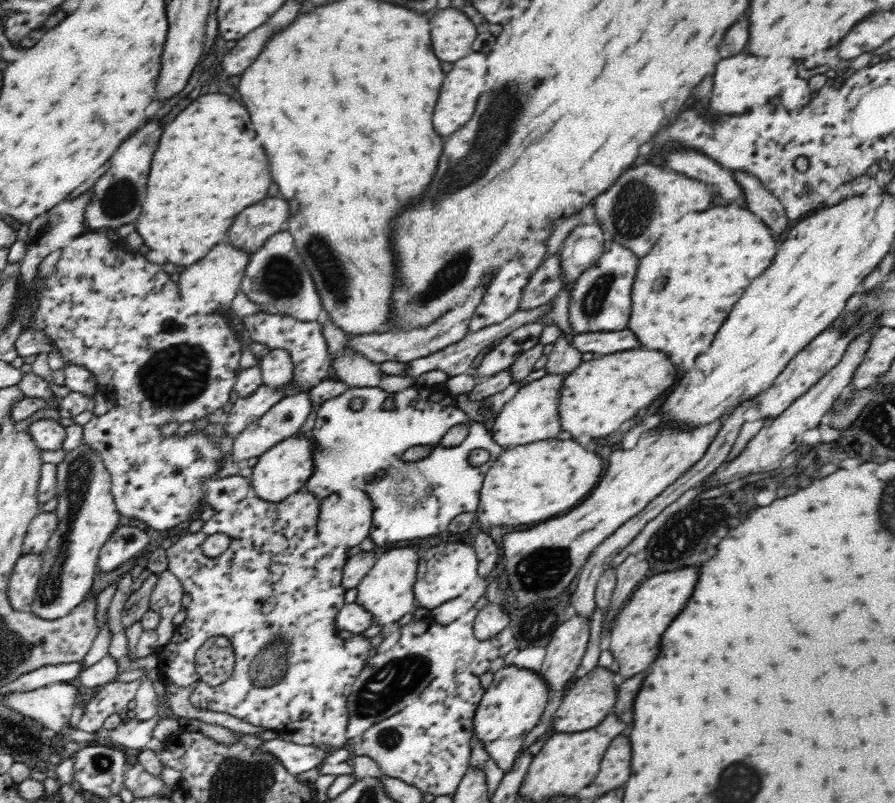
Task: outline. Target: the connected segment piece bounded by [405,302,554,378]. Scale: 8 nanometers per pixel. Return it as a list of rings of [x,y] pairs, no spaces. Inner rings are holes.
[[[552,302],[537,306],[533,309],[518,309],[514,312],[514,314],[511,314],[502,322],[485,326],[484,328],[474,332],[469,331],[469,333],[466,334],[462,340],[460,340],[460,342],[451,344],[438,352],[434,352],[434,354],[429,354],[428,356],[408,362],[408,368],[405,370],[405,376],[408,378],[418,378],[418,376],[424,374],[424,372],[430,372],[430,370],[442,370],[442,372],[446,372],[446,374],[450,377],[460,375],[466,372],[466,370],[473,365],[474,360],[476,360],[476,356],[478,356],[478,354],[480,354],[486,346],[490,346],[492,342],[496,342],[496,340],[504,338],[507,334],[510,334],[519,326],[536,321],[536,318],[540,318],[540,316],[544,316],[544,314],[552,312],[552,310],[554,310]]]

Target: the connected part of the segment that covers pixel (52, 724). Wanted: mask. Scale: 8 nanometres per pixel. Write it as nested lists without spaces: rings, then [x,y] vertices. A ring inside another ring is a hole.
[[[69,683],[44,684],[30,692],[13,692],[5,695],[4,706],[28,716],[44,729],[60,735],[62,728],[69,724],[76,706],[78,688]]]

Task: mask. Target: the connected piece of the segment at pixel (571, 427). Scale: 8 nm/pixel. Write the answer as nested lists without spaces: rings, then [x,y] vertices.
[[[626,350],[608,356],[595,356],[564,378],[558,402],[562,430],[570,432],[574,438],[608,436],[626,420],[634,418],[638,410],[644,410],[662,398],[676,380],[676,366],[658,350]]]

